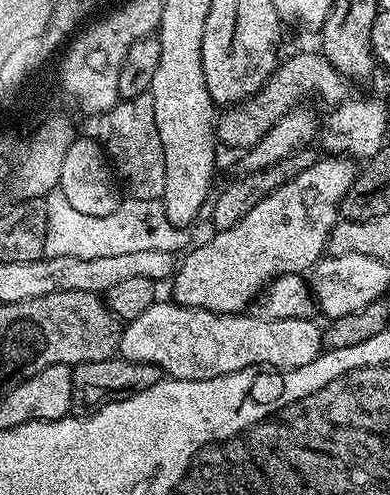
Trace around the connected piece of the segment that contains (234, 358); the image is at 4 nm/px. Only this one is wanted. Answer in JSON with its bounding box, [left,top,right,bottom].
[118,301,324,381]

